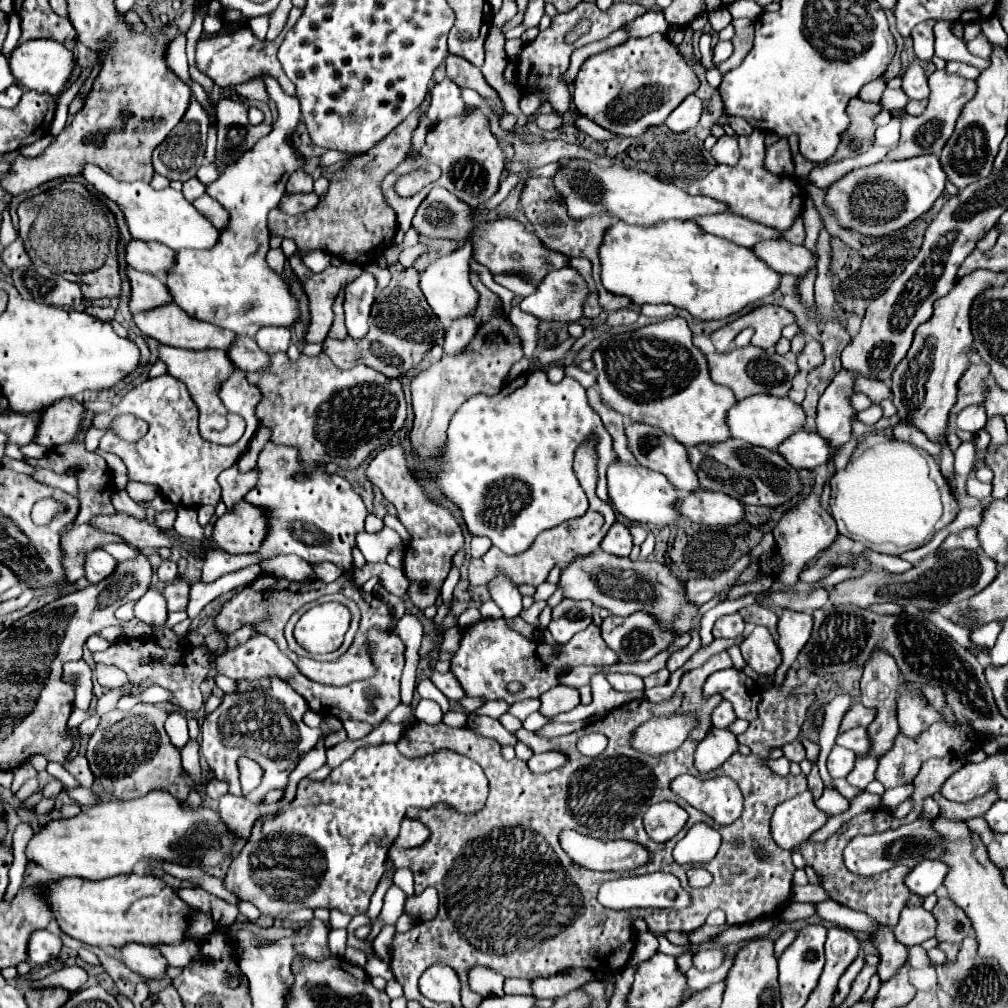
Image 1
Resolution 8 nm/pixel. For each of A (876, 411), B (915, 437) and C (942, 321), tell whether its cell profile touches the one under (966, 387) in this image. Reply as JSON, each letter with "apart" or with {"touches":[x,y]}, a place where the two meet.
{"A":"apart","B":"apart","C":{"touches":[956,392]}}

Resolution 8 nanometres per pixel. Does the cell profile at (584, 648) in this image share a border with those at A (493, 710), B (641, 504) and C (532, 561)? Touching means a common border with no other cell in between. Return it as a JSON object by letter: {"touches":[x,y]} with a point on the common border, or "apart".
{"A":{"touches":[499,698]},"B":"apart","C":"apart"}

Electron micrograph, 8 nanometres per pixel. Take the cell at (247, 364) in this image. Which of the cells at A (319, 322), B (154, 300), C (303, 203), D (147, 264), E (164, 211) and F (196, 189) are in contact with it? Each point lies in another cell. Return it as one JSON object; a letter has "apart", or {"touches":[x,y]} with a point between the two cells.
{"A":"apart","B":"apart","C":"apart","D":"apart","E":"apart","F":"apart"}

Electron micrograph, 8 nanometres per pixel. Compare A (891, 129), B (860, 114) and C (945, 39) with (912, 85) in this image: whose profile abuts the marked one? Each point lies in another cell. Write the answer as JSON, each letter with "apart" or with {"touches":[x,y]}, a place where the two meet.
{"A":"apart","B":"apart","C":"apart"}

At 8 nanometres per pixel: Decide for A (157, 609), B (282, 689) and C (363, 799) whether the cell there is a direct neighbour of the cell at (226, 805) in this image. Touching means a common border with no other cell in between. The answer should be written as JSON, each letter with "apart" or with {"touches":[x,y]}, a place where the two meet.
{"A":"apart","B":{"touches":[234,795]},"C":{"touches":[257,819]}}

